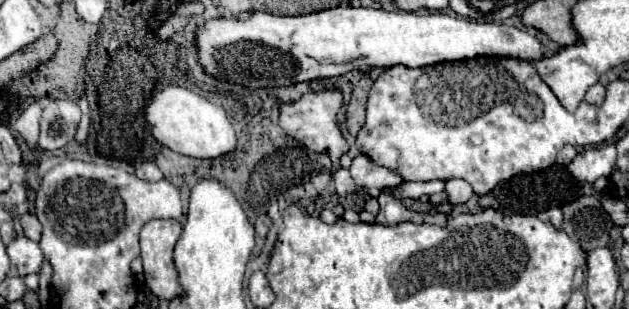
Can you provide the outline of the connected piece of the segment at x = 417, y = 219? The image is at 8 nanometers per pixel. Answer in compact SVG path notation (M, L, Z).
M379 194L379 204L381 210L377 214L377 222L383 226L395 226L401 222L413 222L413 224L437 224L437 226L445 226L447 224L447 214L437 212L437 214L419 214L419 212L411 212L403 206L401 200L387 196L387 194Z

